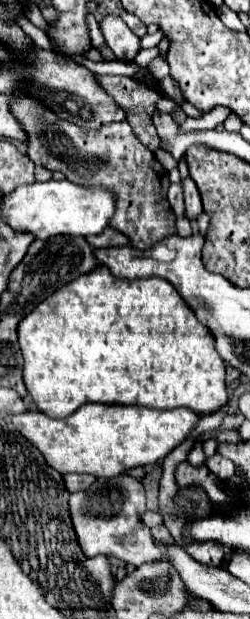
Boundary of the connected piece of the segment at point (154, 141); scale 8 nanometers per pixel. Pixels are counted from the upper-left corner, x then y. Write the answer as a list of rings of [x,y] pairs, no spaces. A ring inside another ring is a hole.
[[[98,77],[98,81],[126,111],[134,135],[150,151],[156,151],[160,147],[160,137],[152,123],[152,113],[156,111],[156,101],[162,99],[160,91],[150,89],[130,77]]]

